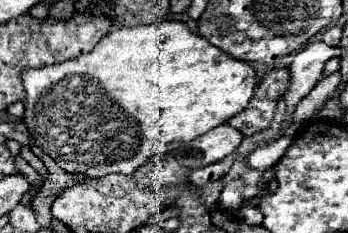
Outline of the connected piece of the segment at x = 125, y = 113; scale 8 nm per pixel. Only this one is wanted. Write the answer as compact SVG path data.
M170 20L112 30L88 54L54 66L22 70L22 84L26 92L22 120L32 142L64 172L102 178L108 174L132 174L146 160L168 154L196 136L226 124L248 106L258 80L250 64L226 56L206 38L192 34L184 22Z

